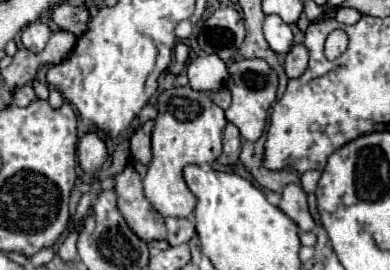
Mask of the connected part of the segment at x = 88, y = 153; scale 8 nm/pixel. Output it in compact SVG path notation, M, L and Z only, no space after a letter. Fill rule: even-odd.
M97 130L87 132L79 138L77 152L79 152L79 164L85 172L95 172L109 160L109 150L107 150L105 136Z

